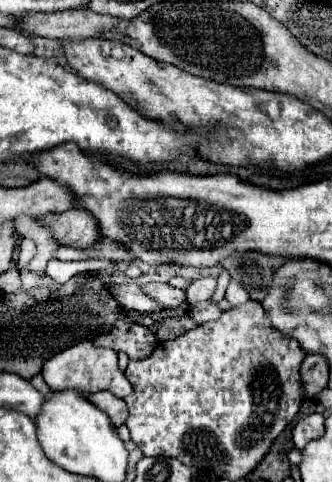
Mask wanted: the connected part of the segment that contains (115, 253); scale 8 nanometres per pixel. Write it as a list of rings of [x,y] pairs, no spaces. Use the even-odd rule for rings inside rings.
[[[102,240],[102,242],[96,242],[92,248],[88,248],[90,252],[90,258],[96,258],[96,260],[110,260],[110,262],[118,262],[118,264],[130,264],[132,262],[132,254],[112,242],[112,240]]]

